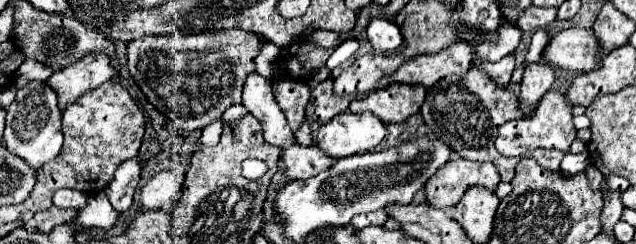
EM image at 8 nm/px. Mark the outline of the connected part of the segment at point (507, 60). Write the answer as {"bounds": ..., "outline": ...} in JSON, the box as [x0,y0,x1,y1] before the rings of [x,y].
{"bounds":[475,54,515,88],"outline":[[[507,54],[503,60],[499,62],[487,62],[487,60],[477,60],[475,64],[479,64],[491,78],[497,86],[505,88],[509,84],[509,78],[511,78],[511,72],[515,68],[515,54]]]}

